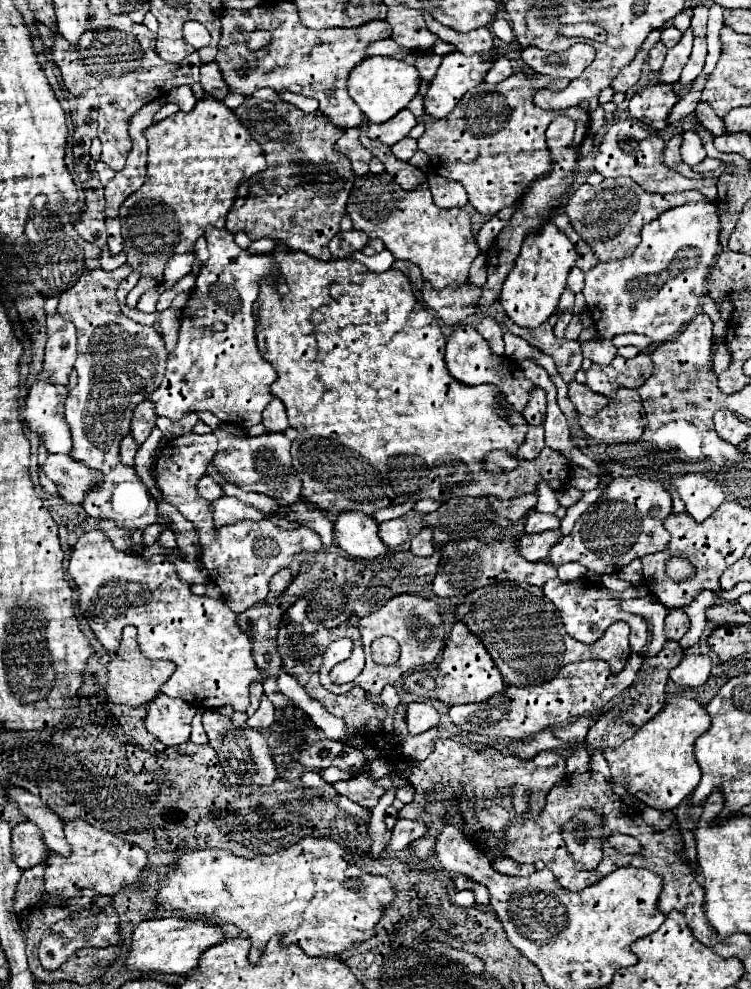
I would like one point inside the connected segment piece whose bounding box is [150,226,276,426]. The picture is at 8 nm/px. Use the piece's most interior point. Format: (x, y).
(228, 362)

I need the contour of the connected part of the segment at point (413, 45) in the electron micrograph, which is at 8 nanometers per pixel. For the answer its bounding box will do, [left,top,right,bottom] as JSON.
[386,6,438,52]

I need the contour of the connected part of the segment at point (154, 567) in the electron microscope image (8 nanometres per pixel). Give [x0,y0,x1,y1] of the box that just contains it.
[68,530,264,712]

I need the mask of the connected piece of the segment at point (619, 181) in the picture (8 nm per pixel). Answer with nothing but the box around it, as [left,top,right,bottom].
[566,178,708,262]

